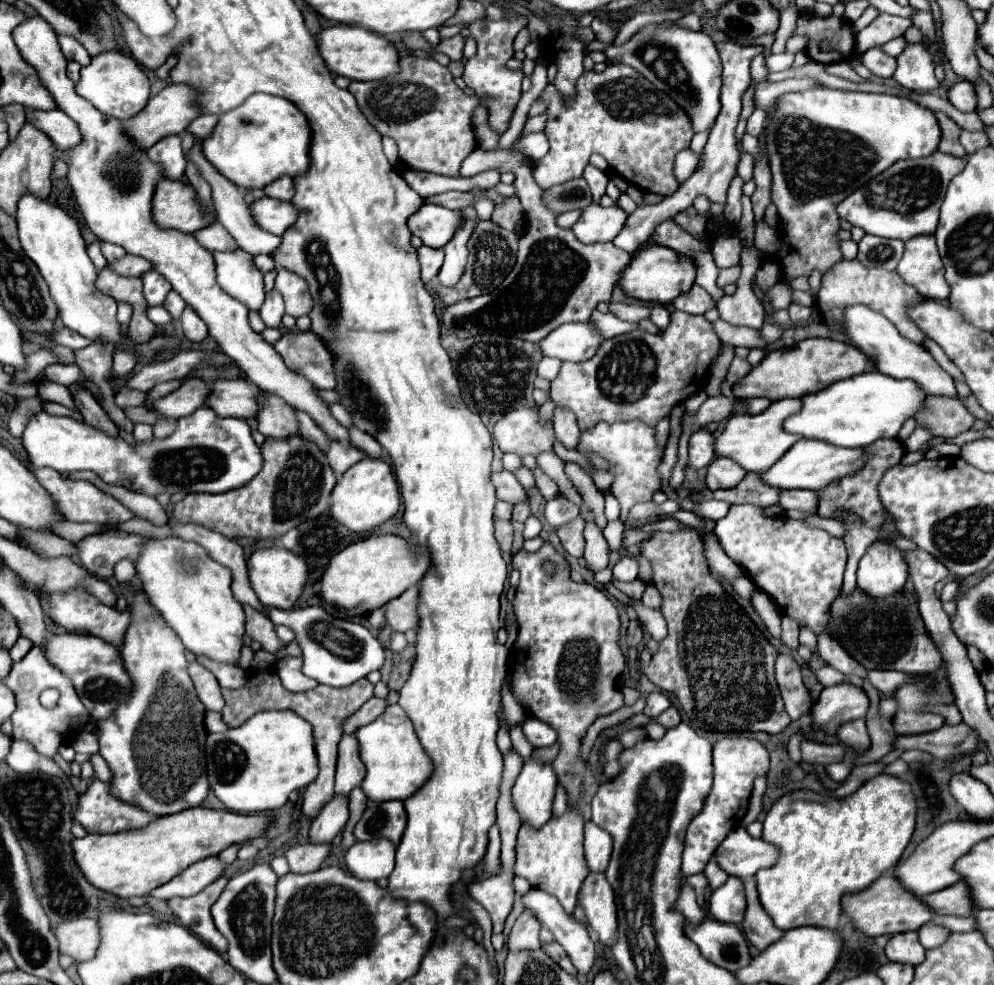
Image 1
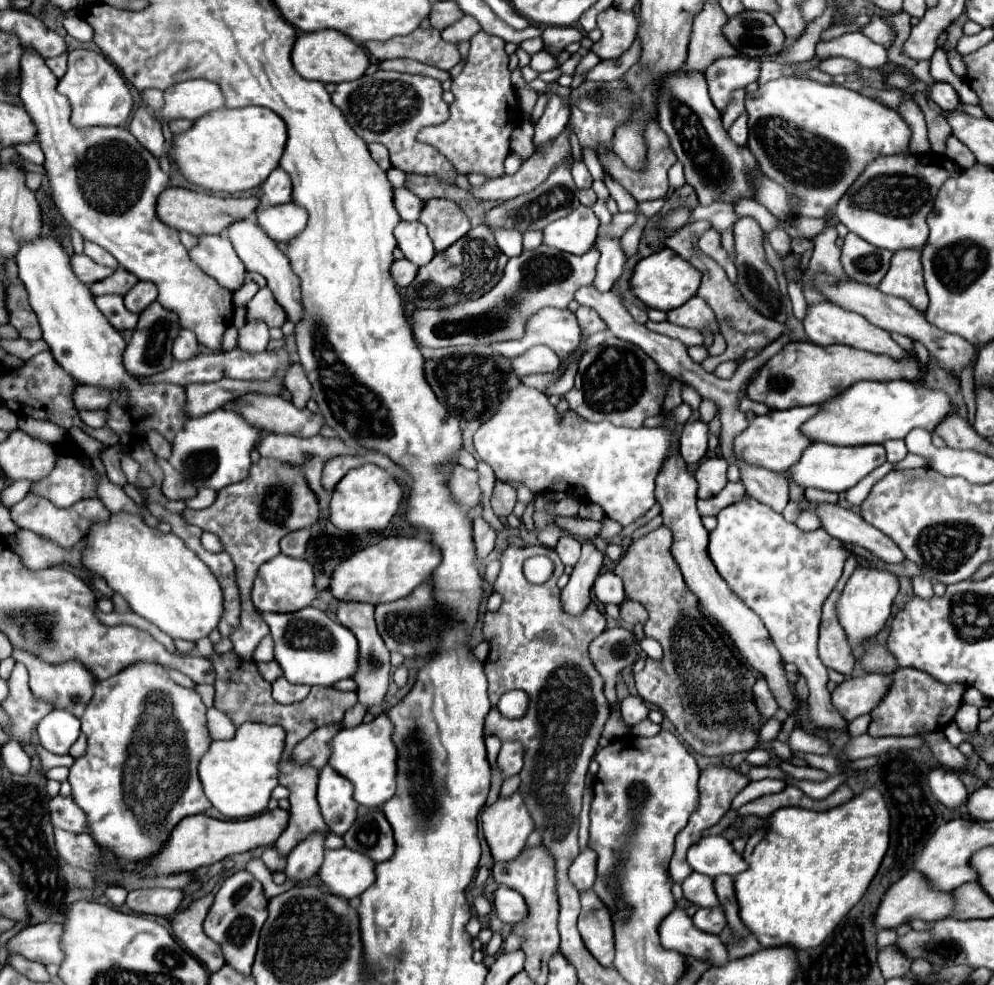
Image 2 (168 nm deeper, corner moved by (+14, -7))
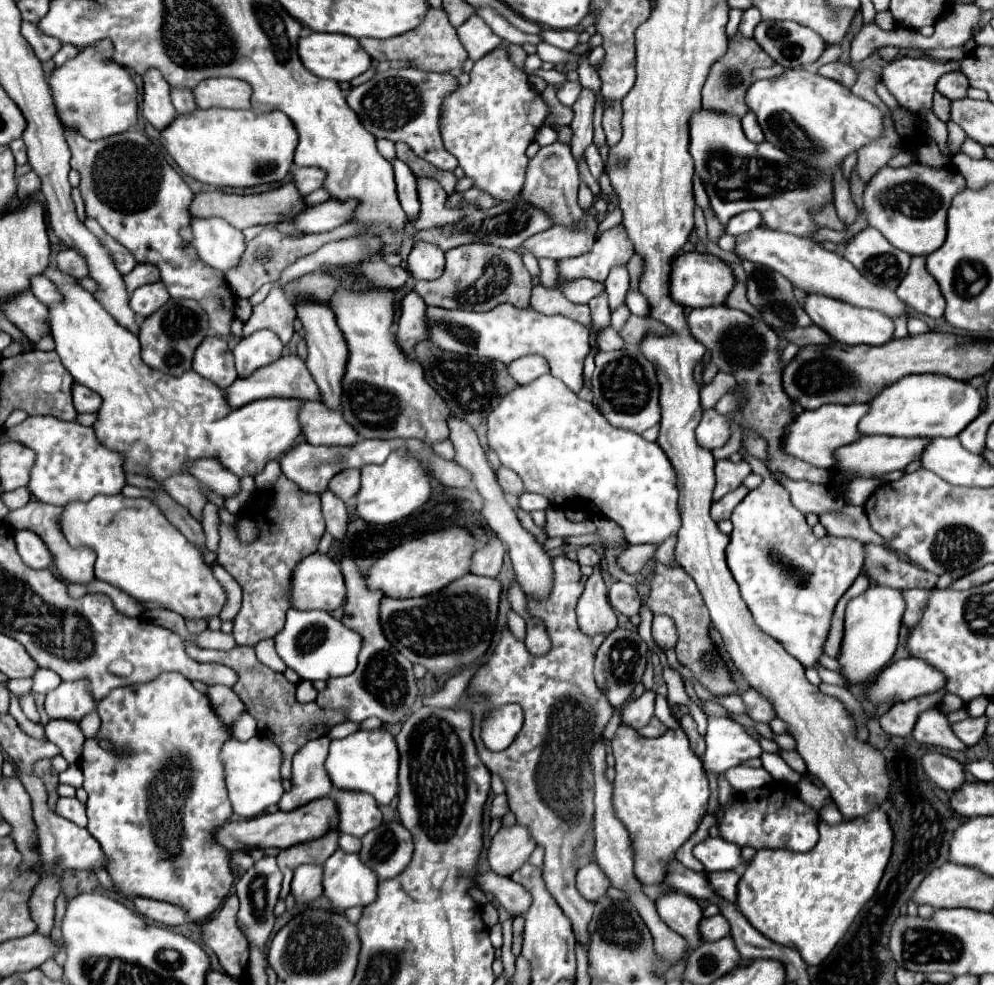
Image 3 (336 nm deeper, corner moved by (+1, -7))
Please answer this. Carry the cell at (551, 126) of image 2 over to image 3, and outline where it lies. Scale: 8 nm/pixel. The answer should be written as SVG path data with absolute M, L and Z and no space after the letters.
M555 141L547 147L541 147L537 155L529 161L523 197L533 205L547 209L555 225L573 225L585 215L585 211L579 209L577 205L577 187L579 187L579 173L577 173L577 163L571 155L571 147L567 143Z

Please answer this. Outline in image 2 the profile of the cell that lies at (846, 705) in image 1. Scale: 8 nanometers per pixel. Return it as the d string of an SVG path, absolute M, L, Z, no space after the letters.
M866 673L846 679L832 693L832 703L846 721L870 713L890 689L890 675Z

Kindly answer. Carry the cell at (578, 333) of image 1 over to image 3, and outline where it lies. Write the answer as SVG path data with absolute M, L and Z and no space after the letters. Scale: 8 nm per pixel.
M527 355L527 357L521 357L517 361L513 361L509 365L509 371L511 371L511 377L519 383L519 385L527 385L531 381L535 381L537 377L549 373L549 363L545 357L539 357L539 355Z

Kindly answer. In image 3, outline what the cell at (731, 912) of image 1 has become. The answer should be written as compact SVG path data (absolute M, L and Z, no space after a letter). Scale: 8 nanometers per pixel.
M717 913L713 917L703 917L699 923L699 931L705 941L717 941L727 937L731 933L731 927L729 921L721 913Z

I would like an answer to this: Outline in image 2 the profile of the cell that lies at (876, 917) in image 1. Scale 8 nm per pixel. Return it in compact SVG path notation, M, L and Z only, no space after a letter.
M910 871L886 891L886 895L876 911L874 923L878 929L898 927L898 925L910 923L912 919L918 919L918 917L930 923L930 921L944 919L946 913L950 913L950 905L954 905L954 901L950 901L950 893L934 893L934 889L926 889L926 881L922 881L922 875L918 871Z

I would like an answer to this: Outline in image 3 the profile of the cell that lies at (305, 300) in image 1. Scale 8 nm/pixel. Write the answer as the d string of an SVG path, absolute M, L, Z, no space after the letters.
M273 287L267 299L253 307L251 319L243 327L243 335L251 335L257 329L271 329L275 331L283 343L293 337L293 321L295 321L295 307L287 301L281 287Z

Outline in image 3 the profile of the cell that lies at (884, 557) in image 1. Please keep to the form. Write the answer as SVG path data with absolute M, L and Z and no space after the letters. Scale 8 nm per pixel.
M869 585L861 595L847 603L845 613L845 637L839 655L841 673L849 685L865 683L877 675L893 657L899 639L901 617L905 613L905 599L901 589L891 589L883 585Z

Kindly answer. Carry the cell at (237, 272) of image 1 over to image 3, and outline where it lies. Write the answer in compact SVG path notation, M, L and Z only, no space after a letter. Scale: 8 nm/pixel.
M193 219L193 247L199 259L209 267L231 271L237 269L245 251L245 237L239 229L223 219Z

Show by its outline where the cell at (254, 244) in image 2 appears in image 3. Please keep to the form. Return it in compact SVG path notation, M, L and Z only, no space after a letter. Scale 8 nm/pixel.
M305 299L297 301L295 305L297 317L303 323L305 329L305 343L307 343L307 369L313 375L315 383L321 389L323 403L331 409L339 409L339 395L341 395L341 377L345 373L345 361L347 361L347 345L343 341L343 335L339 333L339 327L335 325L335 315L333 311L323 305L321 301Z

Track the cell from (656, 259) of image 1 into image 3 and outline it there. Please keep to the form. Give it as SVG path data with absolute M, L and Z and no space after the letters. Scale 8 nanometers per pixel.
M681 253L677 259L673 259L671 265L671 279L669 279L669 295L675 303L683 307L711 307L721 305L733 285L735 277L729 265L725 265L721 259L709 253Z

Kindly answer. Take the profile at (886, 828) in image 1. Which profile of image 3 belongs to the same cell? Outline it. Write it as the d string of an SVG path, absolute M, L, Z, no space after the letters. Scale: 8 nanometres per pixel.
M883 809L829 825L819 821L819 843L807 853L759 849L739 881L737 905L767 939L797 949L805 963L819 965L845 935L859 909L875 895L893 849L893 829Z

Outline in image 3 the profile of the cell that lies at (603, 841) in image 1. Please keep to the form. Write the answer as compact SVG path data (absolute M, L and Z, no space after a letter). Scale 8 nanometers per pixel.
M589 863L589 865L579 869L579 873L577 873L577 889L585 899L599 901L607 893L609 887L611 887L611 881L597 863Z

